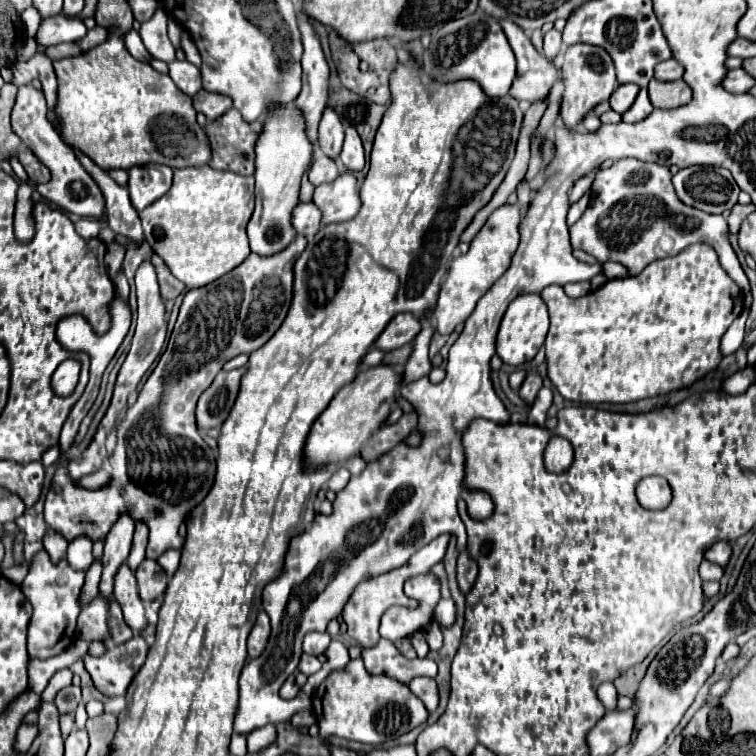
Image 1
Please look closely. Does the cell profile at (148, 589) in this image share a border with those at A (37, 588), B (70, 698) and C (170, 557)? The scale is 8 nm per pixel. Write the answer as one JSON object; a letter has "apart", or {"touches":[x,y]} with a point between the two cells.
{"A":"apart","B":"apart","C":{"touches":[162,569]}}

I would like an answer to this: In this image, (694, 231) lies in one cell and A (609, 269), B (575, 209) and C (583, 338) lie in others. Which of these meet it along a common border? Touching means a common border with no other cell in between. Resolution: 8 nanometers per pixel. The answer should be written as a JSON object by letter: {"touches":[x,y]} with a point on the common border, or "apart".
{"A":{"touches":[618,263]},"B":{"touches":[585,208]},"C":{"touches":[689,246]}}

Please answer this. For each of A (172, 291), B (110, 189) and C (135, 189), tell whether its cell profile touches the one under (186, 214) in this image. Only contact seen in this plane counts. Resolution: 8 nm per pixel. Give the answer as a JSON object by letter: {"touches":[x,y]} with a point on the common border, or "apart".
{"A":{"touches":[170,271]},"B":{"touches":[141,226]},"C":{"touches":[162,195]}}

